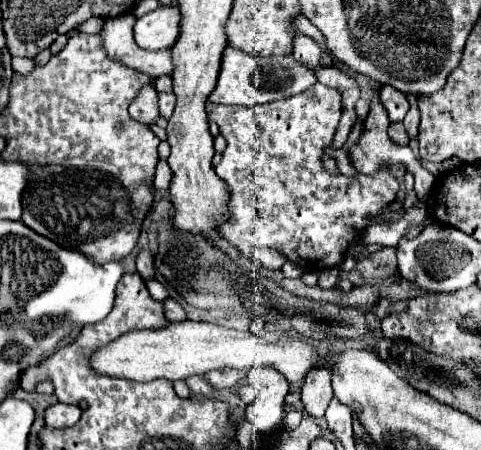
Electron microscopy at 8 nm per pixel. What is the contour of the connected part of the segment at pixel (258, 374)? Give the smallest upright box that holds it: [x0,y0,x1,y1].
[248,368,290,432]

